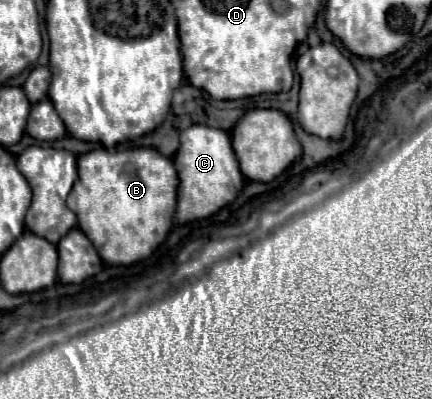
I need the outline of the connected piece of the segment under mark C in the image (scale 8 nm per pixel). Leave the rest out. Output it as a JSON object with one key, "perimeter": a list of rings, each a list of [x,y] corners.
{"perimeter":[[[203,124],[189,126],[181,132],[181,146],[173,158],[173,164],[179,174],[179,202],[175,217],[181,224],[209,218],[211,214],[233,202],[233,198],[237,198],[243,188],[243,174],[237,166],[237,158],[231,148],[231,138],[225,130]]]}

